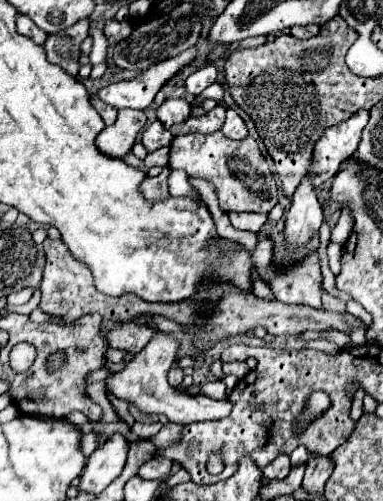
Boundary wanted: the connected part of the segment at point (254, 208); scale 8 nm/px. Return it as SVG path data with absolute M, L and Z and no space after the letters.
M222 132L174 136L170 144L170 168L182 168L190 178L202 178L216 188L220 210L268 214L278 204L276 180L252 136L230 140Z

